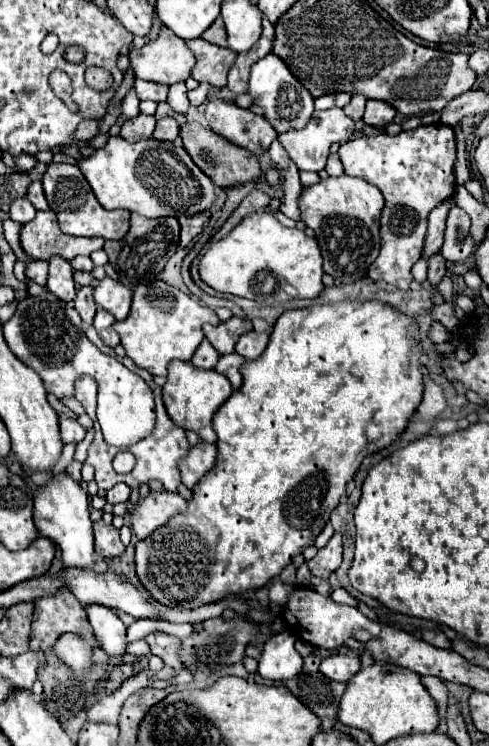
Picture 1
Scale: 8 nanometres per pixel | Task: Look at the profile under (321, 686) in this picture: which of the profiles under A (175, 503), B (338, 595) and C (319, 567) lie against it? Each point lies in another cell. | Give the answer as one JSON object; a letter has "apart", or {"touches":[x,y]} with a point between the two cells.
{"A":"apart","B":"apart","C":"apart"}

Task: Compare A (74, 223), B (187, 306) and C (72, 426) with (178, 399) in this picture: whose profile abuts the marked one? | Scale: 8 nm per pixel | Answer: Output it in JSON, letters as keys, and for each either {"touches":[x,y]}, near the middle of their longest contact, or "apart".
{"A":"apart","B":{"touches":[175,359]},"C":"apart"}

